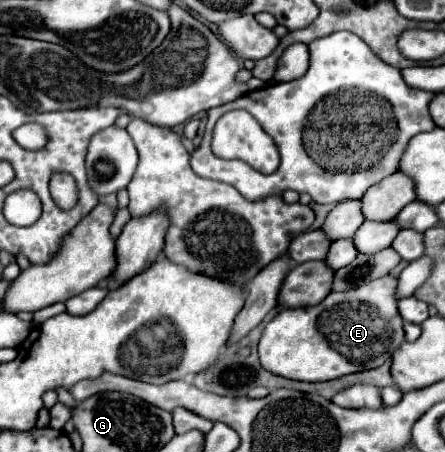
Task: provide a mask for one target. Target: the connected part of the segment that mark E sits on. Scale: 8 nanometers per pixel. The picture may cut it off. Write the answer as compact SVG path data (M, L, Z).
M383 276L349 292L331 292L315 306L283 308L263 330L259 358L265 370L283 378L325 382L379 368L403 340L403 318L397 310L397 278Z

